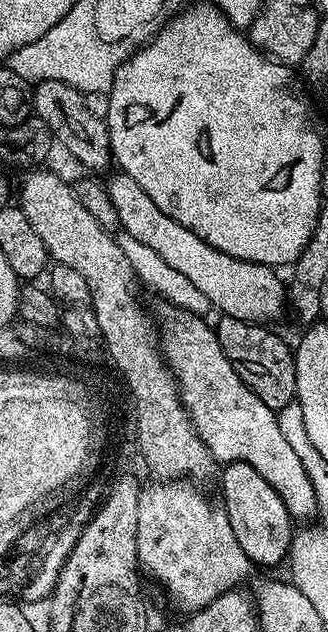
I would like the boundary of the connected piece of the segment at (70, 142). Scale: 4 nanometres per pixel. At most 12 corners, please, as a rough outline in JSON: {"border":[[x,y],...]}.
{"border":[[59,80],[32,87],[32,113],[86,171],[111,166],[109,127]]}

